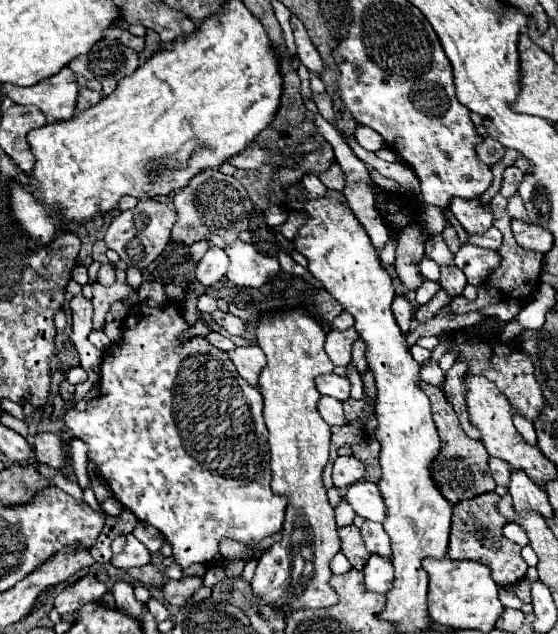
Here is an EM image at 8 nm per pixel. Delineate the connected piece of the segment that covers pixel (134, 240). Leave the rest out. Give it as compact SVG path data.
M145 198L141 200L133 210L121 212L119 216L113 218L113 222L109 224L107 232L105 232L105 244L115 250L121 260L127 266L135 266L135 268L147 268L169 244L171 240L171 228L175 224L175 210L171 210L167 204L161 204L153 198Z

